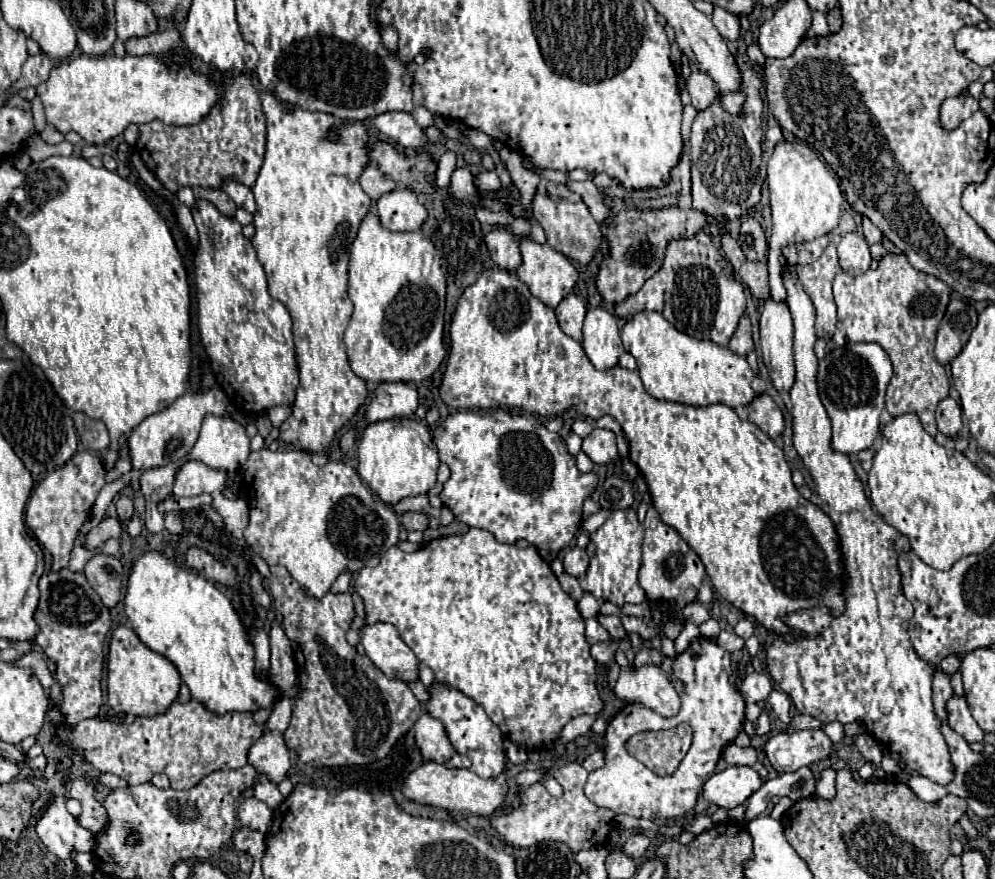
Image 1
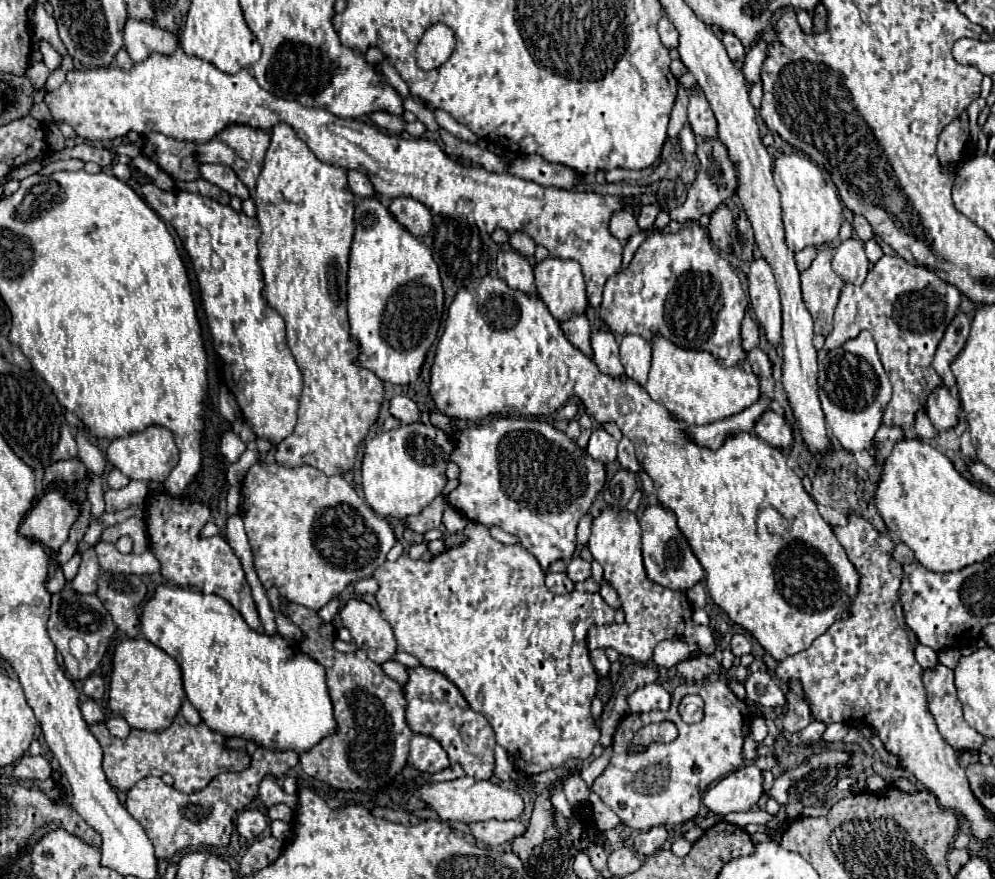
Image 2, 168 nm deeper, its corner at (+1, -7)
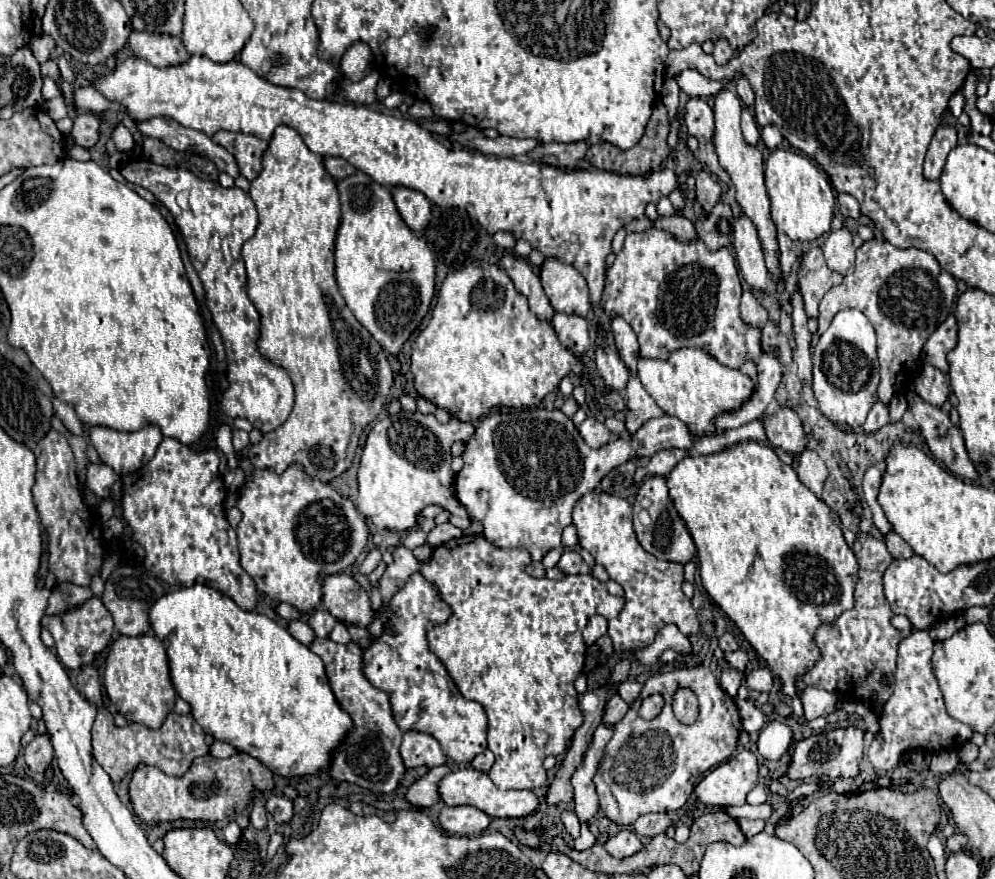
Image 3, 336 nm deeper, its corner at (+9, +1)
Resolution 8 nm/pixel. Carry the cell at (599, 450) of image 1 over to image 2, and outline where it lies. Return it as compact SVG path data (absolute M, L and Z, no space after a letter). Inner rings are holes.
M594 429L586 451L596 461L612 463L616 459L616 445L618 445L618 441L612 435L608 435L604 429Z

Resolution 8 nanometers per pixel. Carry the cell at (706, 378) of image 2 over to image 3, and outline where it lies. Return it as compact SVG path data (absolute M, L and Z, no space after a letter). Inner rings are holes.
M686 347L678 349L670 355L668 361L646 359L638 361L638 379L650 397L672 417L678 417L694 435L716 435L714 419L726 411L736 411L750 399L754 393L754 381L740 373L738 369L730 369L720 365L712 355L704 349Z

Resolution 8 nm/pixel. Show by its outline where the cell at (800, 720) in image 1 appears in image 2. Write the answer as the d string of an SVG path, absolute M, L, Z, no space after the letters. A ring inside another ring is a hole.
M788 693L786 699L788 699L788 711L784 715L784 731L800 733L804 727L808 727L812 723L810 707L802 697L798 697L794 693Z

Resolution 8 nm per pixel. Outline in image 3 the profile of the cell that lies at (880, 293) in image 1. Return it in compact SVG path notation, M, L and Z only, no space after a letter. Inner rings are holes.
M872 239L856 249L854 273L846 275L840 285L834 285L822 297L818 333L822 335L828 329L838 311L858 307L876 329L880 359L878 399L886 399L886 403L890 403L892 395L898 391L896 381L908 381L906 375L916 375L922 345L934 333L938 323L948 317L954 295L956 279L938 265L932 253L916 247L898 249L888 241Z

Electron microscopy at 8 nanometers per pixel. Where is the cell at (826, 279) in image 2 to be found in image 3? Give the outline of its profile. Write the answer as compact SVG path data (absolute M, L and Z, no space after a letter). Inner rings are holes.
M814 245L800 261L798 267L798 285L804 297L804 309L808 317L816 317L818 315L818 303L824 297L824 293L842 283L842 275L838 275L836 271L830 271L822 249L818 245Z

